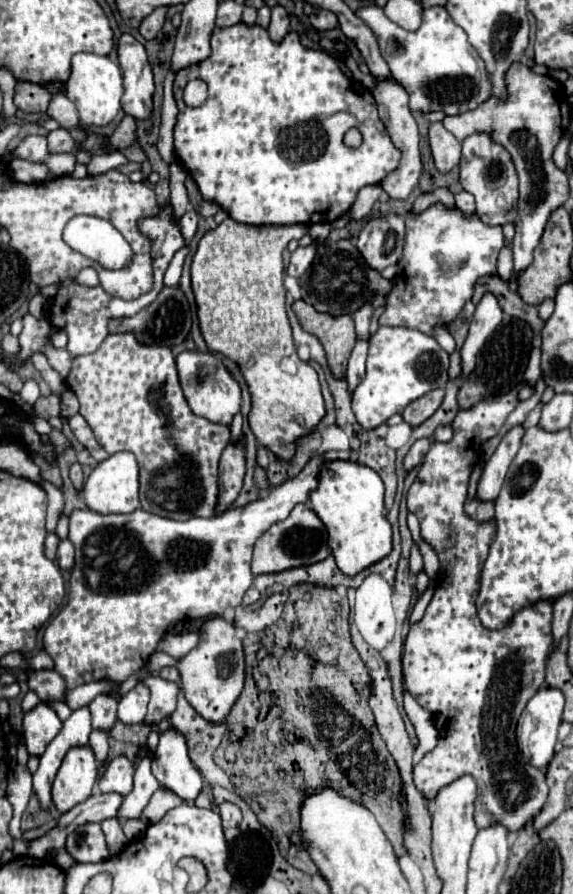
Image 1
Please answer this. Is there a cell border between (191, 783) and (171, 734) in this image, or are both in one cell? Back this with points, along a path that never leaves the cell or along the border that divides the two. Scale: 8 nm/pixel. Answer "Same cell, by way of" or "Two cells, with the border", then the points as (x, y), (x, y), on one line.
Same cell, by way of (177, 759)

